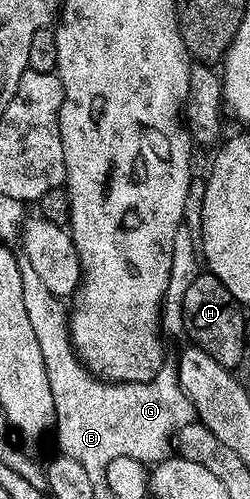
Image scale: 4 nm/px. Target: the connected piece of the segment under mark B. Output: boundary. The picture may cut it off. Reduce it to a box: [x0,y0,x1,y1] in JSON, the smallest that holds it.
[18,255,124,483]

